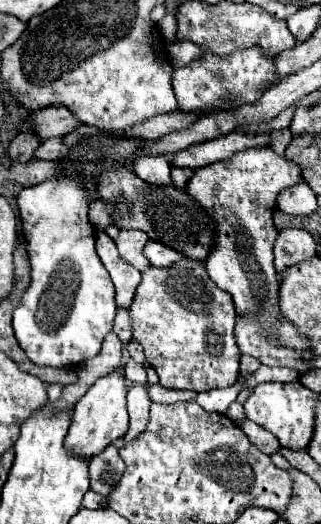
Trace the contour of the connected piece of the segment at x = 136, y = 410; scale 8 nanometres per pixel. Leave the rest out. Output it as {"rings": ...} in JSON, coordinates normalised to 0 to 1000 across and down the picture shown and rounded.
{"rings":[[[421,729],[408,740],[402,740],[402,752],[396,752],[396,779],[402,779],[402,821],[389,828],[389,844],[414,840],[427,828],[439,828],[458,813],[458,802],[464,802],[464,771],[470,771],[470,760],[464,760],[464,733],[433,733]]]}

